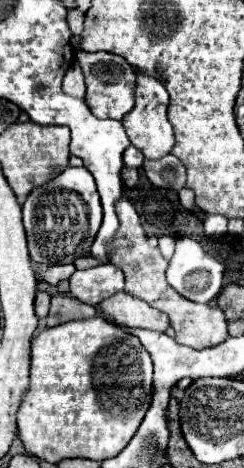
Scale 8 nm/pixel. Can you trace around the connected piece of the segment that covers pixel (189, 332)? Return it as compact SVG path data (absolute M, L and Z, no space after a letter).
M122 197L120 203L116 203L116 213L120 219L120 231L116 233L116 243L112 243L112 263L116 267L120 267L126 275L124 291L128 291L134 297L144 299L154 309L160 309L162 313L166 313L170 319L170 325L176 331L176 341L182 345L206 349L206 347L214 347L214 345L220 345L222 341L226 341L228 327L226 327L224 311L220 307L188 301L174 287L168 285L168 281L166 281L168 261L162 257L158 247L148 245L144 229L140 225L140 217L138 217L136 209L132 207L132 203Z

